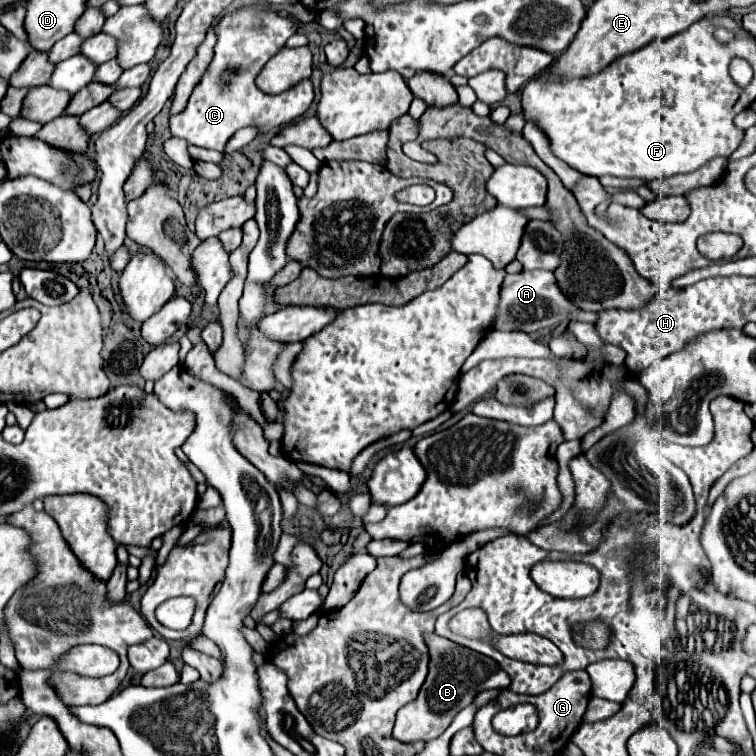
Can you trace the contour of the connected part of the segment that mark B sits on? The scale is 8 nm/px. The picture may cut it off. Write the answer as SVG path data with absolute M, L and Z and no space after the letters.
M435 633L427 635L427 645L431 651L429 675L417 699L399 709L393 735L441 735L455 715L473 703L477 693L487 689L505 689L511 685L511 679L503 673L503 669L499 669L499 663L481 653L447 641Z

